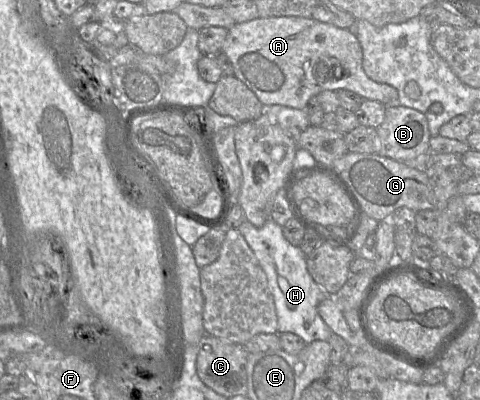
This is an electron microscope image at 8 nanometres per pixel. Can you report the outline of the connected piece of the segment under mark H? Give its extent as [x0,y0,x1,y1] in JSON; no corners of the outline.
[237,218,331,344]

